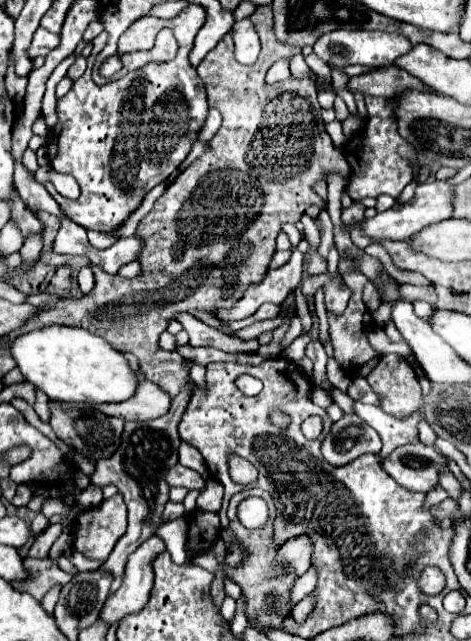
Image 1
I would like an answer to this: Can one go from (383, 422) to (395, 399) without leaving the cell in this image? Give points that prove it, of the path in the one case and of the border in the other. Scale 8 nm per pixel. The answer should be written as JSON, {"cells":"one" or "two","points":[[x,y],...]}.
{"cells":"two","points":[[379,406],[386,413],[391,413],[401,418],[409,417],[414,411],[421,408]]}

